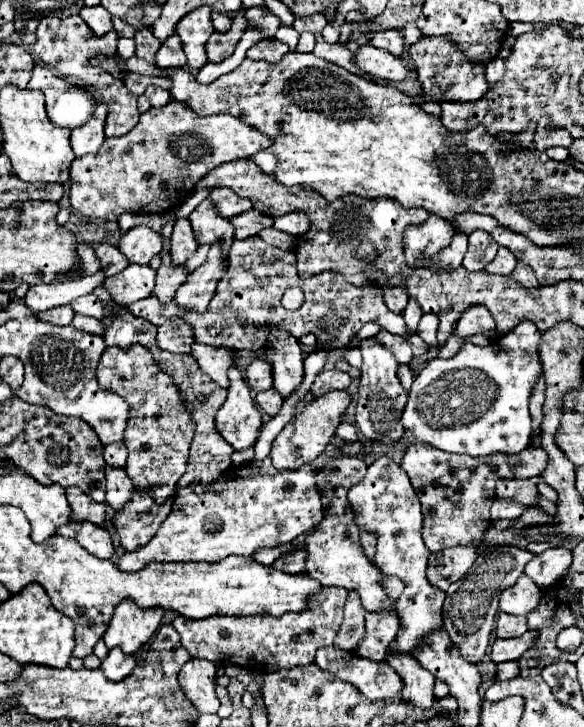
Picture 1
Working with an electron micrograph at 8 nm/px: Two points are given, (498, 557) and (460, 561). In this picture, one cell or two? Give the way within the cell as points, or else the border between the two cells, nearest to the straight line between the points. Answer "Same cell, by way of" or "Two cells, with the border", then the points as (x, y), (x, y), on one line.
Two cells, with the border (445, 593), (454, 582), (457, 582), (468, 573), (468, 570), (470, 570), (477, 558), (478, 548)

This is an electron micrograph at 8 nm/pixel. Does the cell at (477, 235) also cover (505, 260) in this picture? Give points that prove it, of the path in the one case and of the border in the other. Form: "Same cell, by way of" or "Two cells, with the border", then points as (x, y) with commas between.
Two cells, with the border (484, 271), (484, 268), (496, 257), (496, 254), (499, 250), (499, 246)

